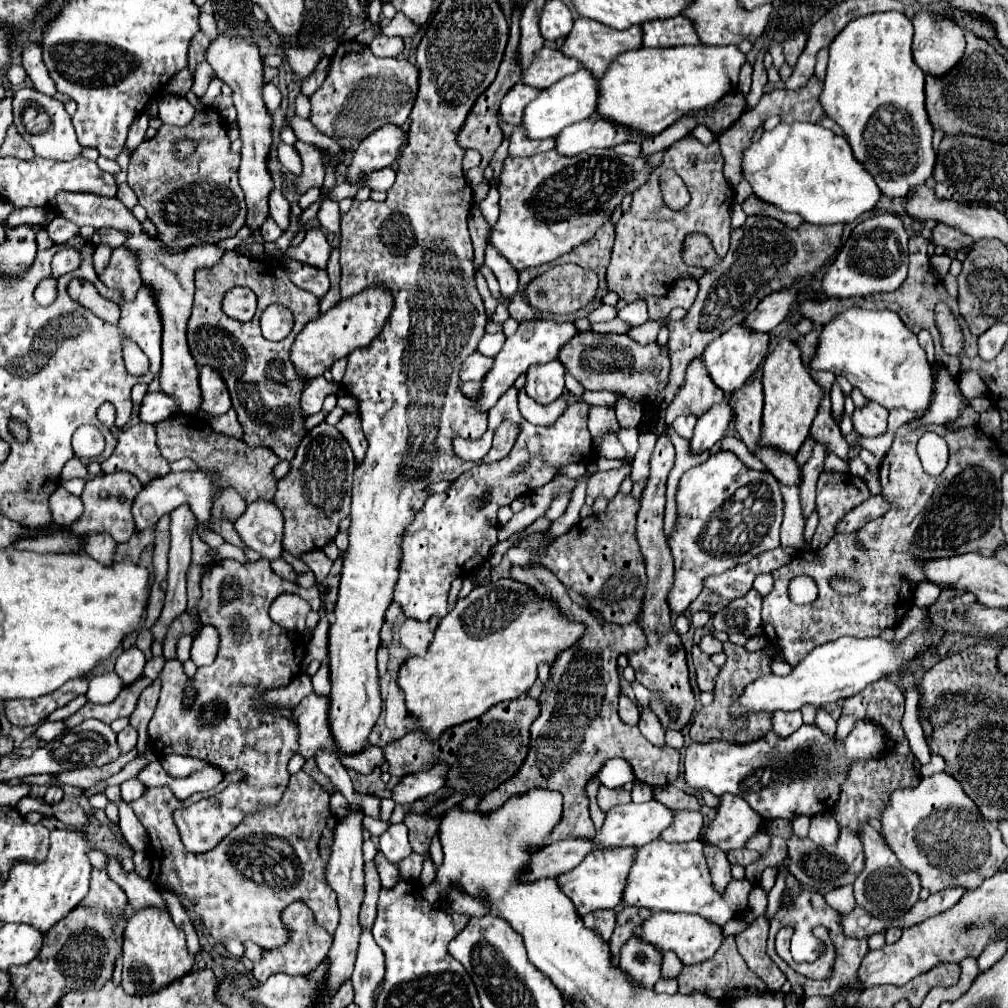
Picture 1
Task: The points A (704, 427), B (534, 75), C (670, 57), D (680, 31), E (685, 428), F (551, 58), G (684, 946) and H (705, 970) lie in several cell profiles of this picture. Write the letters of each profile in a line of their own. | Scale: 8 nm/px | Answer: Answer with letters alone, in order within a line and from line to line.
A
B F
C
D
E
G
H

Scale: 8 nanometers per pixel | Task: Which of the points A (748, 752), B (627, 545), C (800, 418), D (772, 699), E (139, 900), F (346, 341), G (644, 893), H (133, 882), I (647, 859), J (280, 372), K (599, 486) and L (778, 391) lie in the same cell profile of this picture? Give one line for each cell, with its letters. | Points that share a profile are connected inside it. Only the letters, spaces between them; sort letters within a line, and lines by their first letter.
A
B
C L
D
E H
F
G I
J
K

